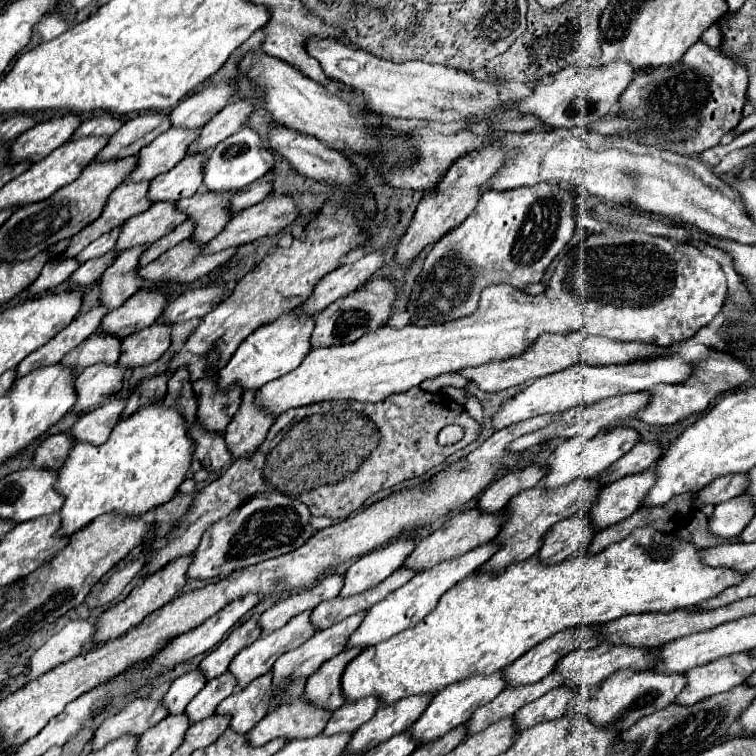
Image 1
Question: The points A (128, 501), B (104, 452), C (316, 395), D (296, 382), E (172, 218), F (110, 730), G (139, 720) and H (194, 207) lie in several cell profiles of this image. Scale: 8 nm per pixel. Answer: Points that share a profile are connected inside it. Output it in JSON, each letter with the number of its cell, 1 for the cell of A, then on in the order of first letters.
{"A":1,"B":1,"C":2,"D":2,"E":3,"F":4,"G":4,"H":5}

